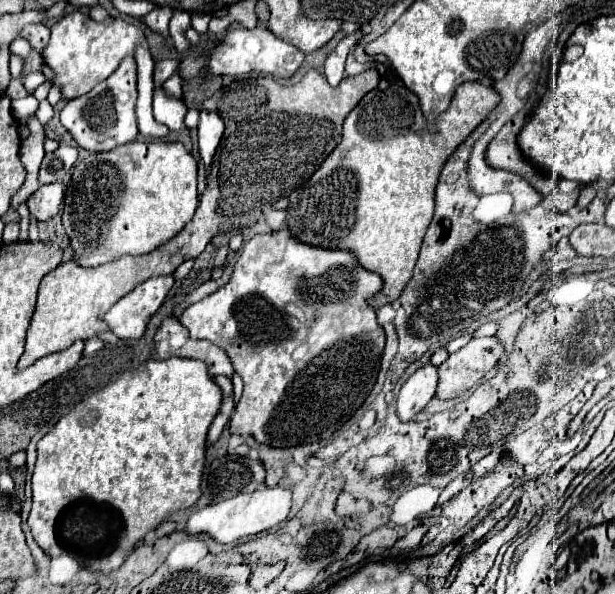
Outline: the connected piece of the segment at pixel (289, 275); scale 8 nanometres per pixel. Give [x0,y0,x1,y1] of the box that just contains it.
[178,229,386,447]

